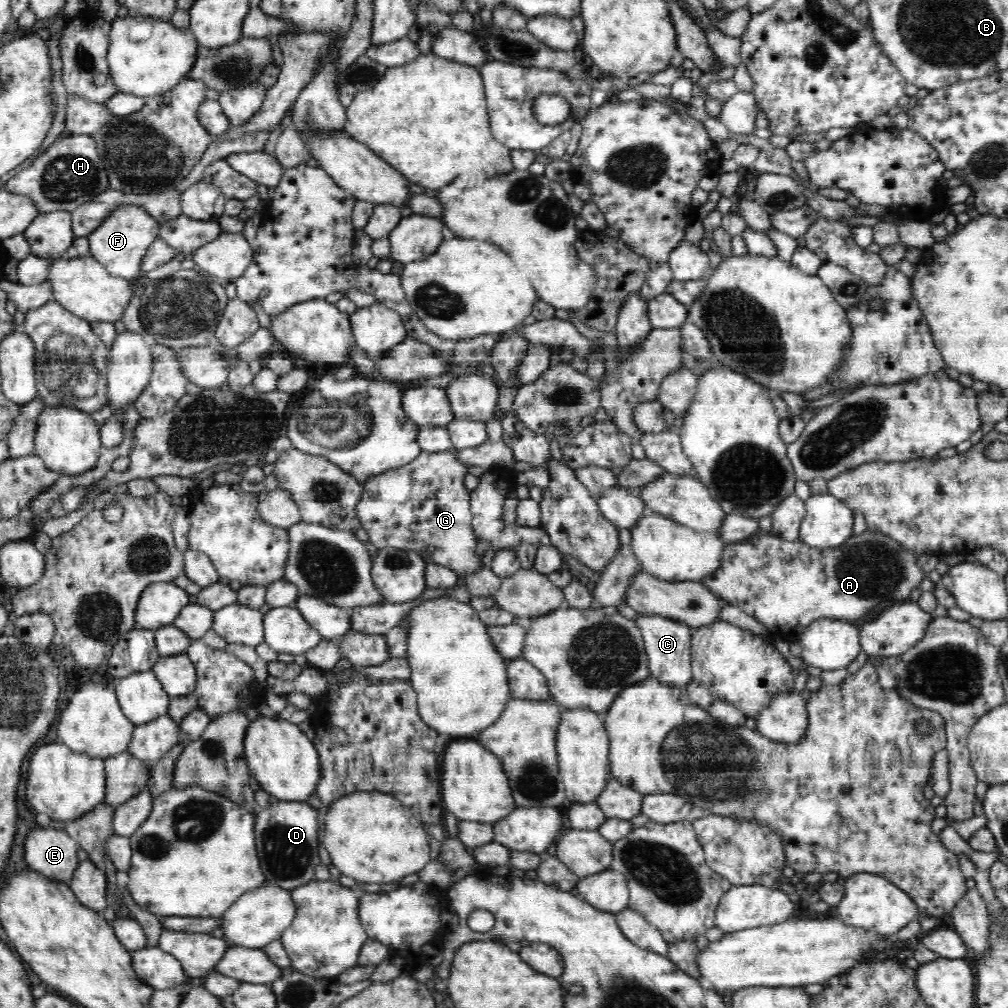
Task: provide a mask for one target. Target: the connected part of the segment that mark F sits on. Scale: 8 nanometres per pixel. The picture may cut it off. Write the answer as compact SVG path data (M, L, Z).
M129 205L114 208L104 218L104 224L100 224L92 234L88 234L90 254L112 276L126 280L132 280L132 278L143 279L142 259L145 258L150 244L157 239L159 228L160 224L140 206Z

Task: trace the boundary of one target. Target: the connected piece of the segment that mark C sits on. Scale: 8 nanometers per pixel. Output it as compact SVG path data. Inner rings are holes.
M638 614L634 621L641 629L651 677L666 685L686 688L693 680L691 669L692 630L687 624L680 623L678 620L670 620L658 615Z

